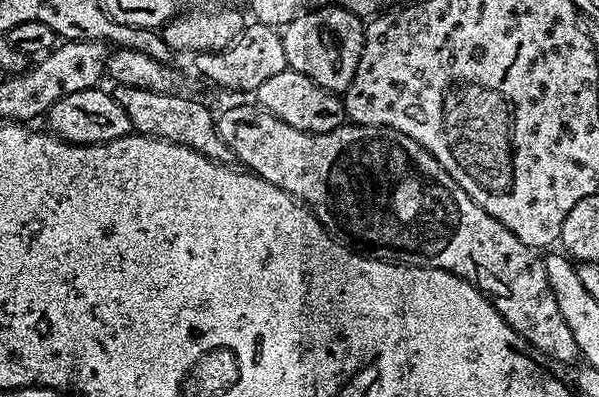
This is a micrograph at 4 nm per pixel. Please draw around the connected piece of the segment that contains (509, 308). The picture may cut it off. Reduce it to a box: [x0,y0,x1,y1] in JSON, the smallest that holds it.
[215,104,580,363]

